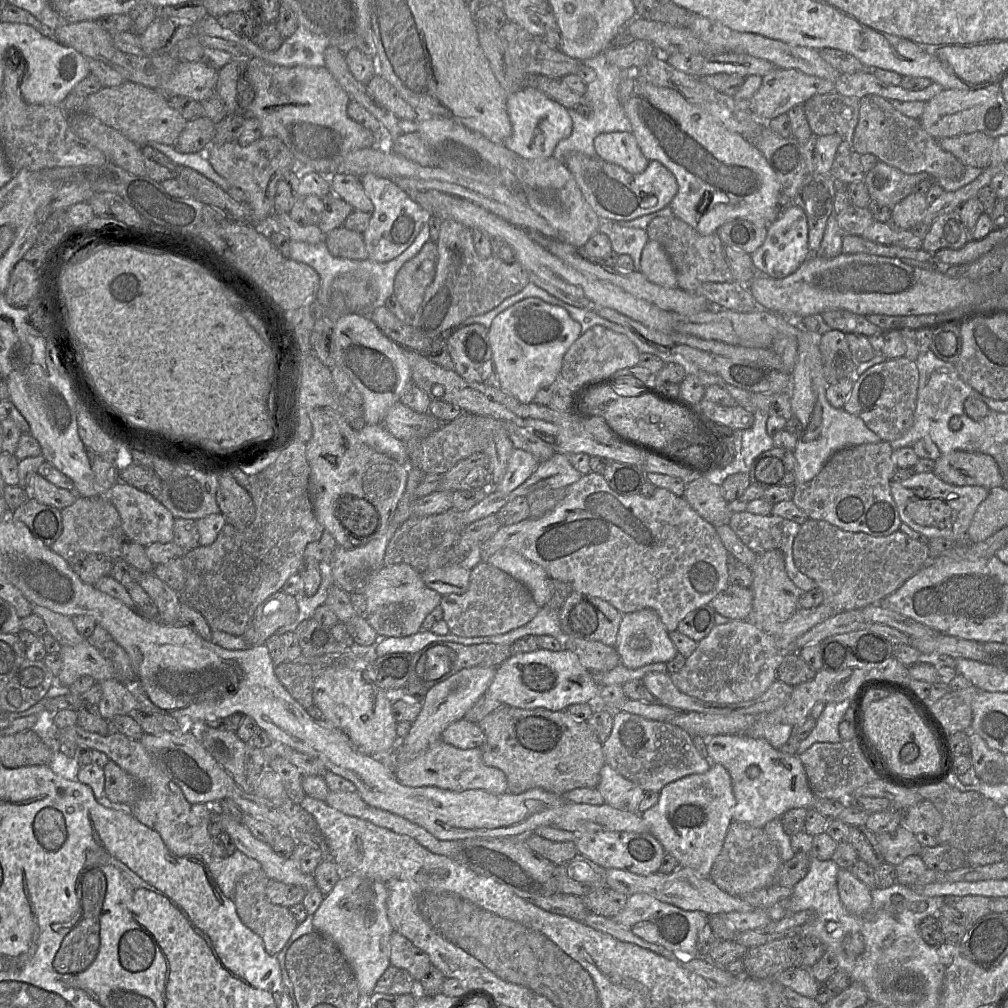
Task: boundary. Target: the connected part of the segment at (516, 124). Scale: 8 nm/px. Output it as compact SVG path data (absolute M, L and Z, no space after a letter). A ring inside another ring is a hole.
M525 86L507 96L507 112L512 125L512 134L503 146L526 159L541 159L553 156L558 143L570 136L573 121L568 110L539 90Z

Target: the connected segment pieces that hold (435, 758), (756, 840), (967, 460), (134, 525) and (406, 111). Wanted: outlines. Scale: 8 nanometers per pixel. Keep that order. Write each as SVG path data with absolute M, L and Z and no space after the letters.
M437 741L416 758L400 764L395 769L398 781L406 786L434 786L454 792L484 790L492 794L507 792L507 777L502 770L487 766L483 762L480 747L460 749L450 744Z
M732 821L721 852L710 870L709 878L724 892L741 897L772 885L781 864L780 851L763 828Z
M952 451L935 460L933 473L955 486L982 486L989 490L1004 486L1005 476L995 459L987 454Z
M117 481L108 493L108 498L116 508L125 537L146 547L151 543L169 543L173 541L175 518L171 512L150 494Z
M376 73L366 83L366 87L375 100L392 112L398 119L418 121L420 112L409 105L384 77Z

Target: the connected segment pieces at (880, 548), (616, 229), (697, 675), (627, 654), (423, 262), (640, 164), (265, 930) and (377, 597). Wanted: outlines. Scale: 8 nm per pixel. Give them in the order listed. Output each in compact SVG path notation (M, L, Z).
M810 518L804 524L801 525L800 531L794 539L792 550L795 566L799 569L801 573L816 582L818 588L823 593L822 604L826 604L828 606L836 608L837 614L848 610L863 609L868 605L878 605L882 599L891 595L897 589L899 589L908 579L913 577L930 560L929 549L925 542L914 540L899 530L888 536L875 537L863 532L844 531L824 520L814 520Z
M601 219L599 231L604 233L611 241L612 250L618 255L628 255L634 262L636 271L640 271L640 260L644 246L649 241L646 230L640 228L624 227L618 224L620 221L612 221L610 219Z
M731 620L726 624L715 625L710 633L704 637L702 640L698 642L697 648L694 652L686 659L684 666L677 673L670 674L672 682L675 686L683 693L699 698L700 700L707 702L716 702L716 703L738 703L749 701L755 699L762 695L777 679L777 669L783 659L783 655L785 652L779 650L774 642L773 635L767 634L763 632L758 627L756 627L753 623L747 620Z
M652 608L623 614L615 649L620 656L621 664L629 669L637 669L658 662L667 663L679 653L669 638L669 631Z
M427 241L414 257L401 266L396 274L393 295L400 303L407 321L417 312L427 287L435 277L437 260L436 243Z
M633 132L602 133L594 140L597 155L631 174L644 172L650 162L642 153Z
M262 869L243 875L236 882L233 901L242 923L262 938L268 954L276 956L285 946L298 922L288 907L273 904L268 900L266 887L269 880Z
M405 563L382 566L362 584L362 591L366 597L364 616L379 638L405 637L419 632L426 616L442 598L423 582L418 570Z

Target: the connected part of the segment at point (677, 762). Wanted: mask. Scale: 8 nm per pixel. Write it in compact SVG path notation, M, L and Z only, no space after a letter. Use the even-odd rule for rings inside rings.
M626 711L614 712L613 728L603 743L603 752L606 764L644 791L660 792L665 785L691 774L703 774L715 764L700 755L693 737L682 728Z

